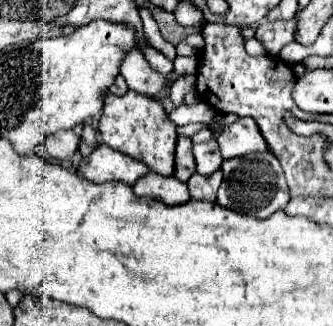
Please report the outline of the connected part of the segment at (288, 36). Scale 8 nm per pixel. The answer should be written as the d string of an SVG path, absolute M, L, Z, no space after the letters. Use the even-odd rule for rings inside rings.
M297 16L291 20L277 20L277 22L263 22L257 26L255 38L263 42L267 52L273 56L279 54L279 50L293 42L293 32L297 30Z

